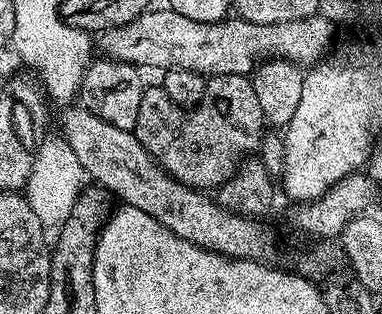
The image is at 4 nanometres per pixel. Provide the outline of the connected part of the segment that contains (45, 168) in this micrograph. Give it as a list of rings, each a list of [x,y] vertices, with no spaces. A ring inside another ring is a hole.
[[[60,135],[48,137],[45,141],[43,138],[32,159],[32,170],[26,186],[26,196],[34,215],[38,215],[38,223],[42,223],[44,238],[49,243],[55,243],[62,227],[66,227],[66,219],[70,219],[70,211],[79,199],[85,185],[84,168],[82,163],[78,163],[78,155],[74,155],[70,143]]]

